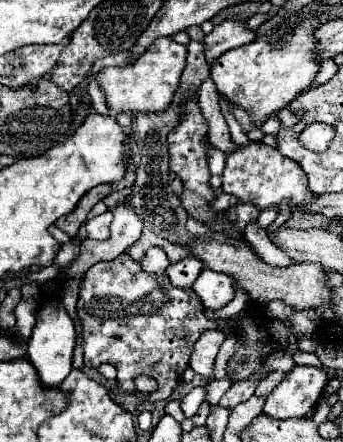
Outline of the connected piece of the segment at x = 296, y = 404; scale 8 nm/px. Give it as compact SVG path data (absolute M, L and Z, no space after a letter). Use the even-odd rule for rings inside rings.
M295 366L283 382L269 392L263 412L271 418L301 418L313 410L327 384L327 372L319 366Z

